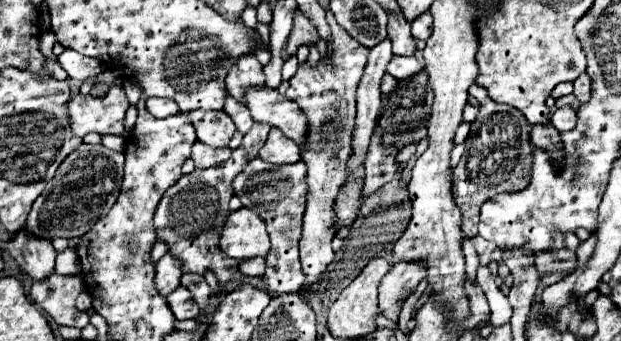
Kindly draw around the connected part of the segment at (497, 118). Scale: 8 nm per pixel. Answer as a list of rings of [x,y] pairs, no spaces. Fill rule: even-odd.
[[[482,97],[478,101],[480,109],[466,139],[468,151],[462,155],[458,167],[452,171],[454,203],[462,211],[462,231],[466,237],[478,235],[478,215],[482,203],[498,193],[512,193],[524,189],[524,185],[530,183],[532,165],[530,123],[526,121],[526,117],[510,105],[494,103],[490,97]]]

